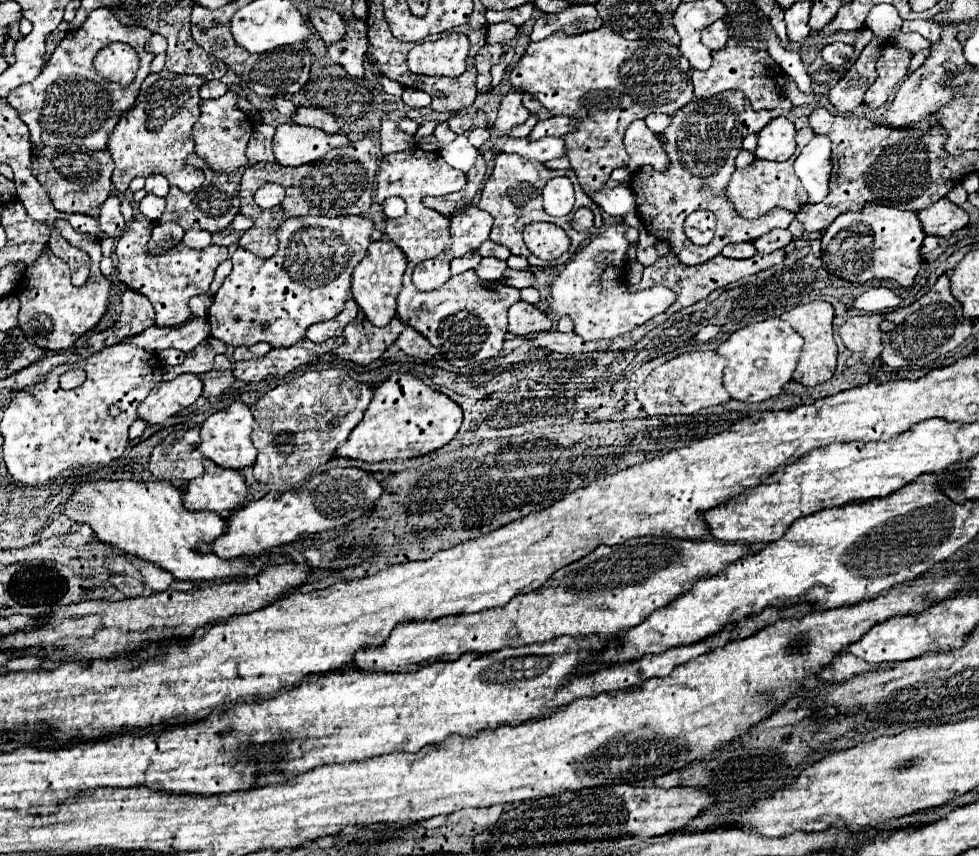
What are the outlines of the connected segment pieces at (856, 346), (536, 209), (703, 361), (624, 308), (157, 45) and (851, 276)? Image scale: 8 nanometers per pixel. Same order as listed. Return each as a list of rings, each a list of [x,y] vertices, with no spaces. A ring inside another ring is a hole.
[[[865,314],[849,318],[841,328],[841,340],[851,350],[865,358],[879,358],[883,350],[883,332],[879,324],[883,322],[881,314]]]
[[[497,154],[493,174],[491,174],[491,178],[485,182],[485,188],[483,188],[483,192],[481,192],[481,198],[479,198],[479,204],[477,204],[477,206],[479,206],[481,210],[489,212],[489,214],[495,218],[495,224],[493,224],[493,230],[491,230],[491,240],[497,242],[497,244],[501,244],[501,246],[507,246],[507,248],[511,250],[511,254],[525,256],[533,268],[553,268],[553,266],[565,264],[565,262],[577,252],[577,248],[579,248],[585,240],[591,238],[591,234],[597,234],[597,232],[603,228],[601,208],[599,208],[593,200],[585,198],[585,194],[581,192],[579,182],[577,182],[577,176],[575,176],[573,170],[551,170],[551,168],[547,168],[547,166],[541,164],[541,162],[531,162],[531,160],[525,160],[525,158],[517,156],[517,154]],[[559,174],[569,176],[569,180],[575,184],[575,190],[579,190],[577,206],[587,206],[587,208],[595,210],[595,212],[593,212],[593,214],[595,214],[593,230],[589,230],[589,232],[577,232],[577,230],[571,228],[571,218],[569,218],[569,216],[565,216],[565,218],[553,218],[553,216],[547,216],[547,212],[543,210],[541,190],[543,190],[543,186],[545,186],[545,182],[547,182],[549,178],[559,176]],[[533,220],[555,222],[557,226],[561,226],[561,228],[569,234],[569,238],[571,238],[571,250],[565,252],[565,254],[563,254],[561,258],[557,258],[557,260],[539,260],[537,256],[533,256],[533,254],[527,250],[525,242],[523,242],[523,230],[525,230],[525,226],[527,226],[529,222],[533,222]]]
[[[683,352],[673,360],[655,368],[637,392],[643,410],[655,414],[695,414],[703,408],[727,402],[731,396],[723,388],[723,368],[727,360],[717,352]]]
[[[619,224],[619,228],[611,226],[605,232],[597,234],[571,258],[565,270],[553,280],[547,314],[571,316],[575,322],[573,330],[585,340],[615,338],[631,332],[655,314],[665,312],[675,300],[675,294],[665,286],[653,286],[645,292],[635,294],[629,292],[627,286],[617,286],[617,282],[625,278],[625,248],[629,244],[623,232],[625,224]]]
[[[153,34],[153,36],[147,40],[147,52],[151,52],[151,54],[161,54],[161,52],[165,52],[165,48],[167,48],[167,42],[165,42],[165,38],[159,36],[159,34]]]
[[[867,204],[861,212],[845,212],[821,236],[823,268],[847,282],[867,282],[873,278],[891,278],[901,286],[911,286],[921,266],[921,244],[925,232],[915,212]]]

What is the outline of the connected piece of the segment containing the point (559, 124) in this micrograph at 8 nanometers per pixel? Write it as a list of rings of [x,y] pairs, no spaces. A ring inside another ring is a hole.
[[[551,116],[549,120],[539,120],[529,134],[529,138],[541,138],[541,136],[562,137],[575,128],[577,120],[569,116]]]

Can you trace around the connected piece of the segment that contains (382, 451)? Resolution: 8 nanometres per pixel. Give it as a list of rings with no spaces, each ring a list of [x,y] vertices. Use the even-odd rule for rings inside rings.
[[[393,374],[389,376],[371,398],[363,420],[349,434],[347,442],[337,448],[337,456],[379,462],[379,460],[405,460],[429,454],[453,440],[463,420],[459,404],[449,396],[429,388],[421,378],[413,374]]]

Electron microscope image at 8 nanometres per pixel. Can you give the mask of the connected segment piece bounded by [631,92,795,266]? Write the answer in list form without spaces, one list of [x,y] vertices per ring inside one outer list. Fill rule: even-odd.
[[[741,92],[717,94],[715,98],[707,98],[703,102],[689,102],[683,110],[677,110],[673,122],[663,132],[663,140],[667,142],[667,152],[671,154],[671,170],[667,174],[659,174],[651,170],[651,166],[643,166],[631,178],[631,188],[637,196],[637,212],[649,228],[649,232],[657,238],[669,242],[677,260],[685,266],[697,266],[721,254],[727,244],[733,242],[753,242],[759,236],[767,234],[773,228],[787,228],[795,214],[787,210],[771,210],[767,216],[757,220],[741,218],[727,198],[723,198],[723,186],[727,186],[727,178],[731,178],[735,170],[735,156],[741,150],[739,140],[751,132],[759,132],[773,118],[771,110],[755,110],[751,102]],[[697,210],[710,210],[715,214],[717,225],[713,240],[704,246],[693,244],[685,232],[683,223],[687,216]]]

